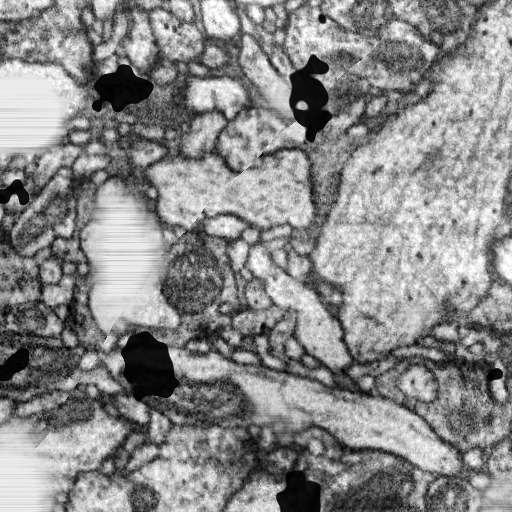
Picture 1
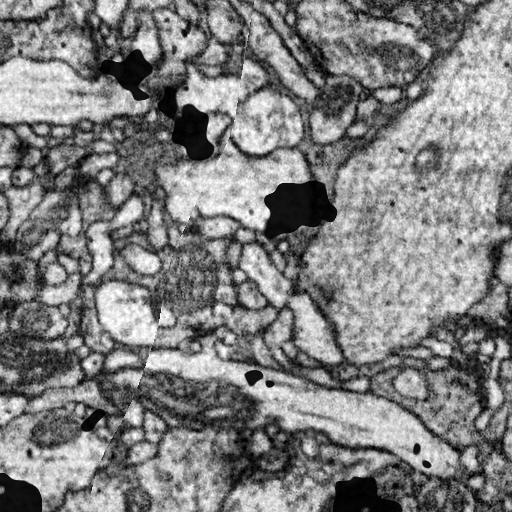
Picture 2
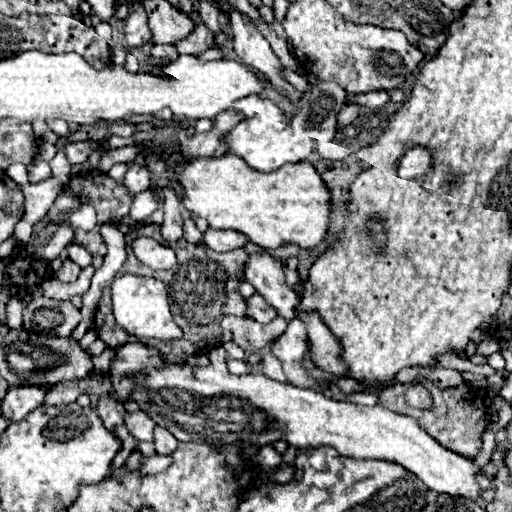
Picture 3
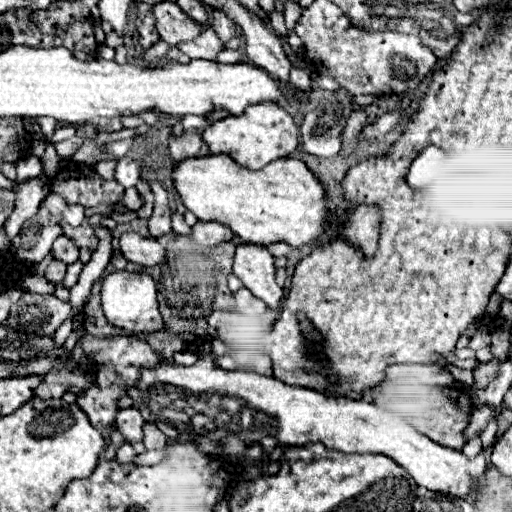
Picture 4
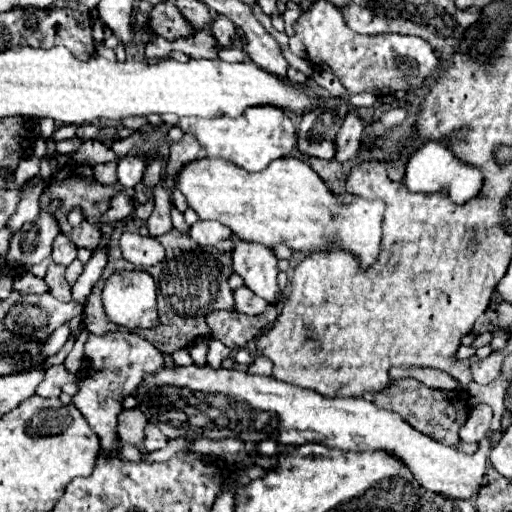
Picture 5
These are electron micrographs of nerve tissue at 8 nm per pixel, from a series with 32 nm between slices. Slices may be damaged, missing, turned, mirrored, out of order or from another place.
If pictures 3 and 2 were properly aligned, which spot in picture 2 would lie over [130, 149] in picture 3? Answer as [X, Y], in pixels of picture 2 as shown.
[115, 155]

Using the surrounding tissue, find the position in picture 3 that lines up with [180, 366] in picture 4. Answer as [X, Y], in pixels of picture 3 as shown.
[192, 370]

